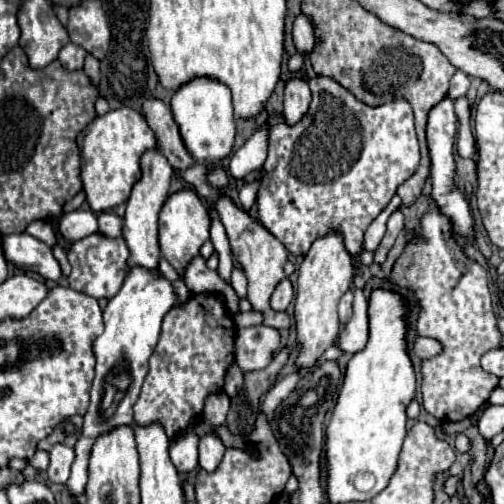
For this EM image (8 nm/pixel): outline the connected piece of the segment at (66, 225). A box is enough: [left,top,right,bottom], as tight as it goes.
[60,210,98,242]

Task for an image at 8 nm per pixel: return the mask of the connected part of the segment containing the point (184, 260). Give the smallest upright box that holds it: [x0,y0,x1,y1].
[160,188,210,274]

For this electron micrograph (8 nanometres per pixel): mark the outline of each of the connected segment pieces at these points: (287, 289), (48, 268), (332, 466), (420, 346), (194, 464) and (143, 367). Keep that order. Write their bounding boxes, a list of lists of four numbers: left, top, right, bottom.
[[270,278,294,310],[2,232,62,280],[326,288,416,502],[412,338,442,360],[170,432,198,474],[68,266,176,496]]

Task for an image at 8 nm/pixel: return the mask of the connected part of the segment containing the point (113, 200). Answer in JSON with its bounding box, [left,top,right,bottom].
[82,106,156,214]

